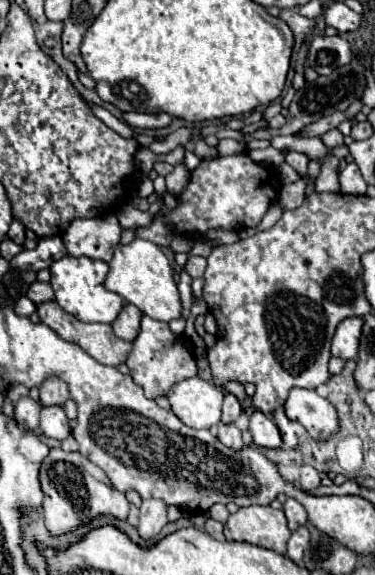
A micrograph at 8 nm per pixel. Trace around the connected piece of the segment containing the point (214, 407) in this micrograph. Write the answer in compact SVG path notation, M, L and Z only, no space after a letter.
M199 377L175 383L167 395L173 413L193 429L209 429L221 421L223 387Z

